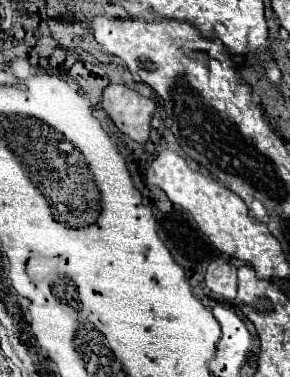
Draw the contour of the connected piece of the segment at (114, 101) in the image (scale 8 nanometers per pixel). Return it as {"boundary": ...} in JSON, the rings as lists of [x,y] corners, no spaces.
{"boundary":[[[108,84],[104,88],[102,108],[122,134],[136,142],[148,140],[150,120],[156,108],[150,98],[140,96],[124,84]]]}

